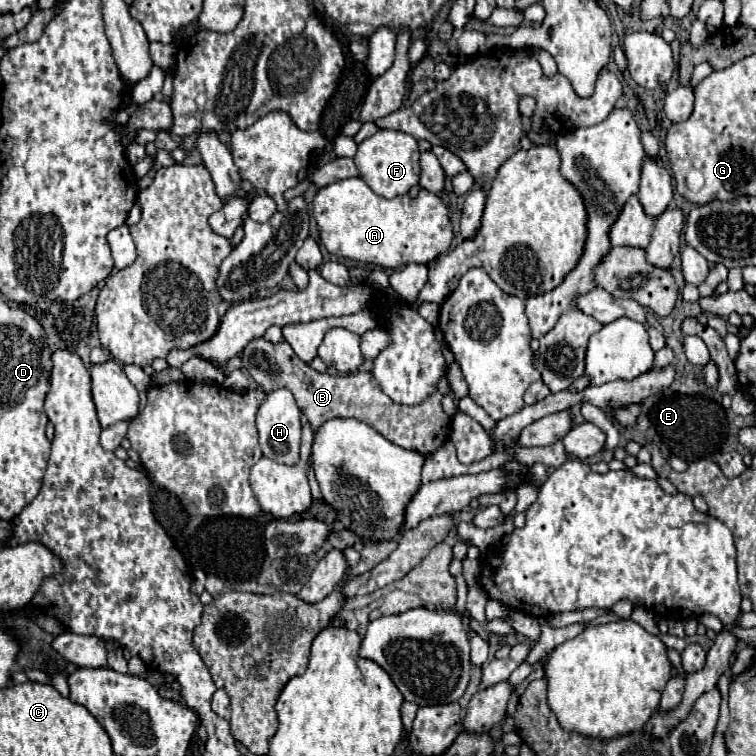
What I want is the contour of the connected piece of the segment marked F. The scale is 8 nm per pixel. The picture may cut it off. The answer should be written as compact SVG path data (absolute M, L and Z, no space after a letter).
M379 129L375 135L367 137L355 155L355 165L359 169L359 177L381 197L393 199L397 195L405 195L413 185L419 183L419 149L417 139L403 131L387 131Z

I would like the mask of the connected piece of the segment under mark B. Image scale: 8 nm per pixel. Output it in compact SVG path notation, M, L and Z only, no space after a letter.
M263 337L247 343L247 347L241 351L241 361L263 391L287 387L295 395L297 405L305 411L313 431L317 431L319 425L323 425L333 417L353 417L379 431L387 441L403 449L417 451L421 455L429 455L435 449L439 449L451 431L451 419L441 409L439 391L435 391L435 395L429 395L419 405L399 405L383 393L383 389L379 387L379 383L375 383L375 377L371 373L367 371L355 371L347 375L317 373L291 351L291 345L287 341L271 343Z

